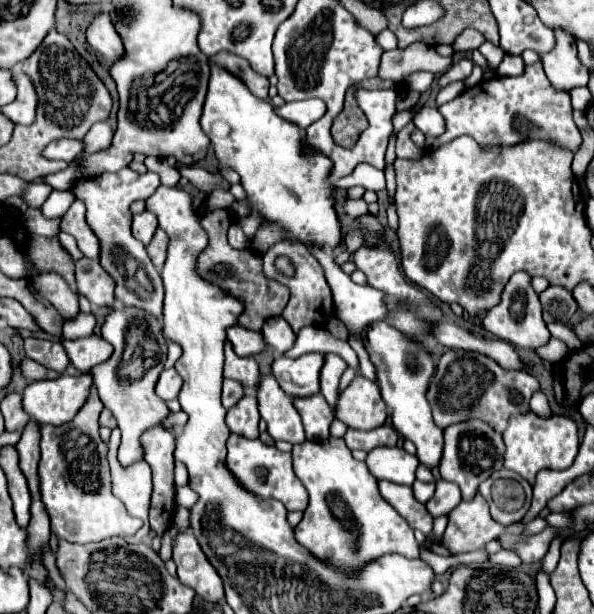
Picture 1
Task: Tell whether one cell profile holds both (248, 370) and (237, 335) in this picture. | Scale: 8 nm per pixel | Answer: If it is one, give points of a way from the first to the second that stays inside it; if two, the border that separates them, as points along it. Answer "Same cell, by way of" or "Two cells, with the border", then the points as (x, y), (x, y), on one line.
Two cells, with the border (226, 339), (228, 340), (228, 343), (230, 343), (230, 345), (233, 345), (234, 351), (239, 356), (254, 357)

